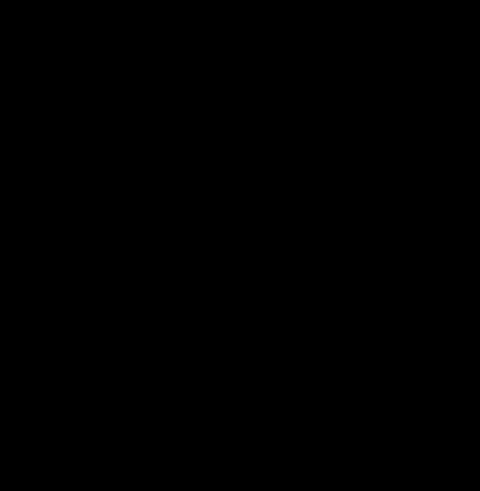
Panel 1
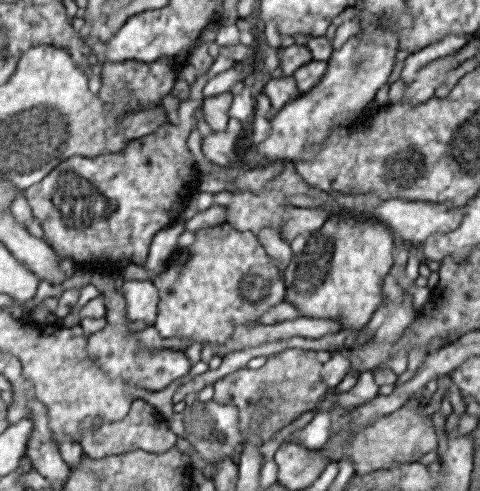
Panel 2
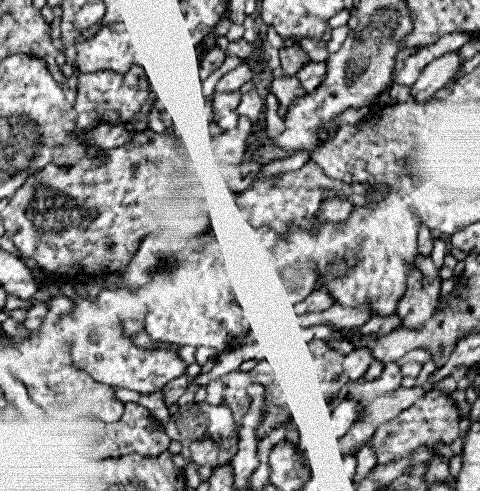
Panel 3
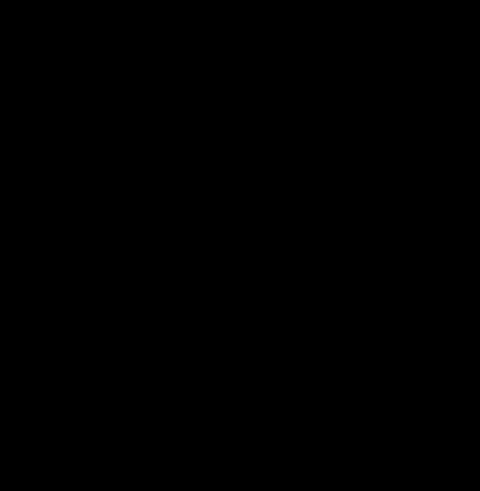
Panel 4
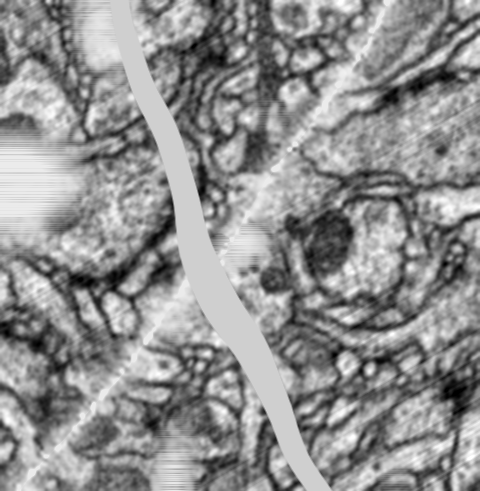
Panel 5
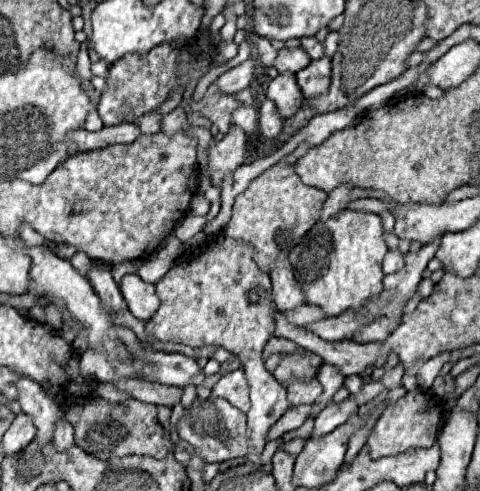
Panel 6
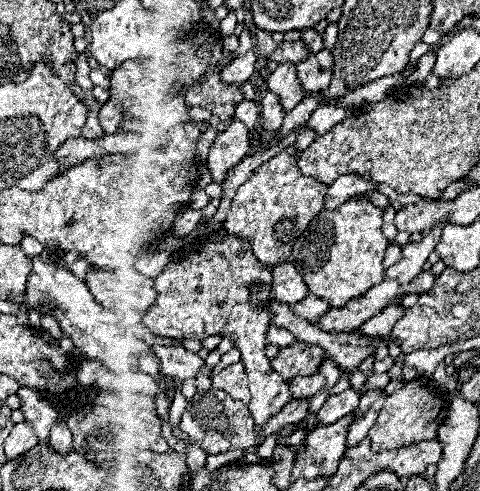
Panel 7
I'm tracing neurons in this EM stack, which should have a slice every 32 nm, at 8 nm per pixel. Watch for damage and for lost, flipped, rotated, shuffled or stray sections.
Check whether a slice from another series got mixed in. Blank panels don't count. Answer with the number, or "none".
none

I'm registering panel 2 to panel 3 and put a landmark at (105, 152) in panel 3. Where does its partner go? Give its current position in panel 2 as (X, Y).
(124, 144)

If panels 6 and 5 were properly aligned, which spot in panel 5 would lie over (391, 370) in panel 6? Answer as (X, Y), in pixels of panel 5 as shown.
(410, 355)

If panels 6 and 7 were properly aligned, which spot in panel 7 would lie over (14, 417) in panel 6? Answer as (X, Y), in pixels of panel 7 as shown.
(13, 425)

